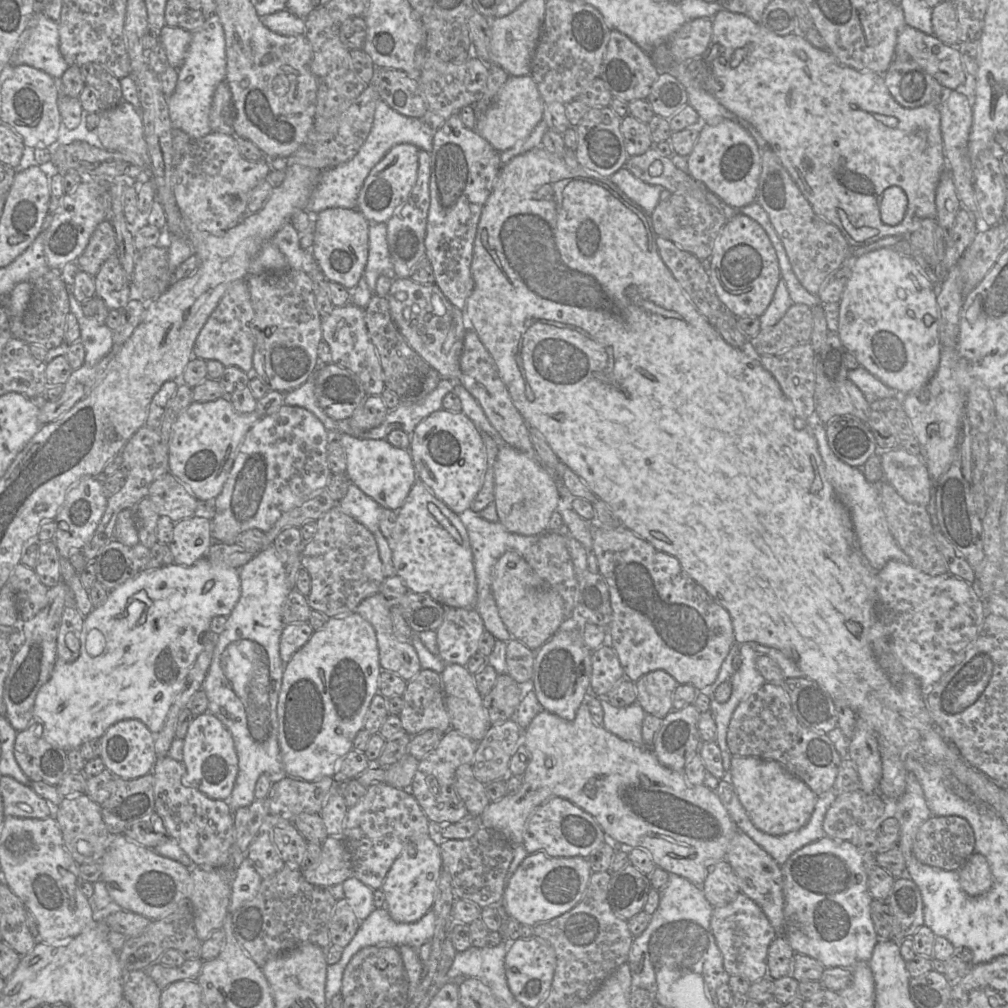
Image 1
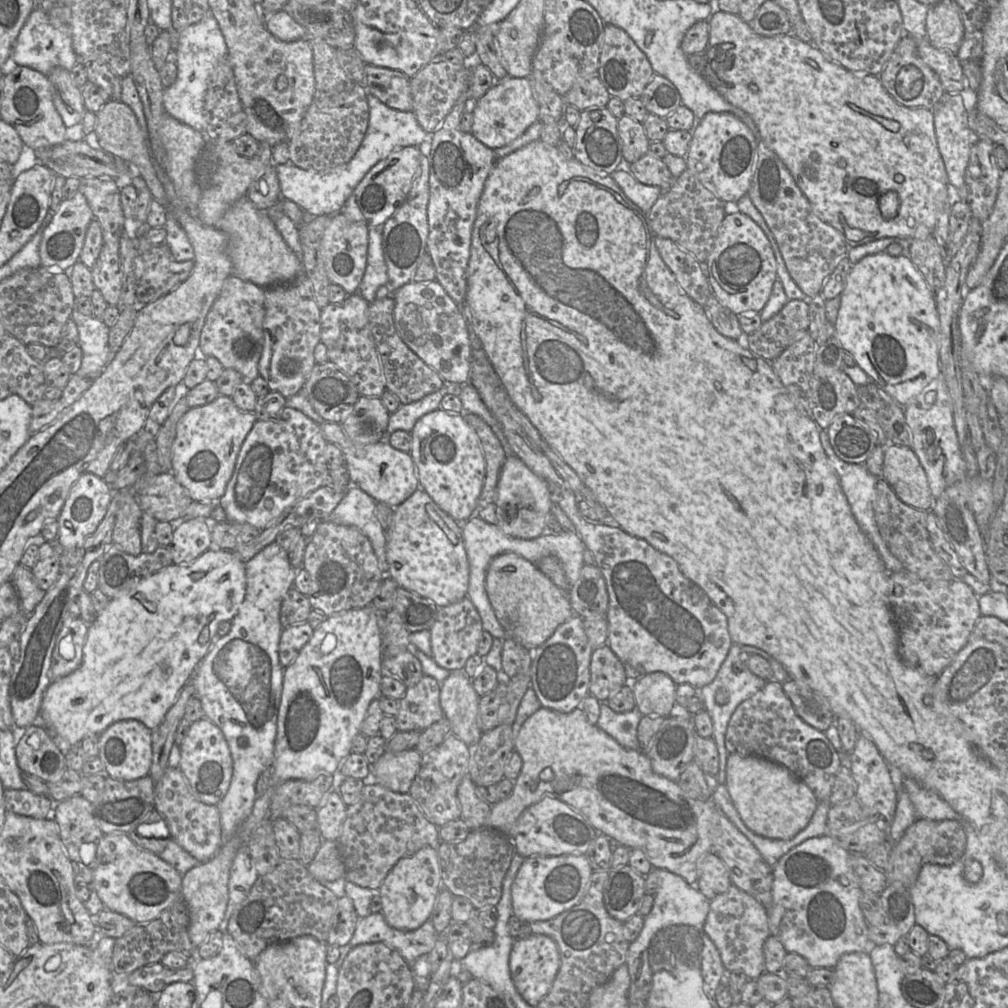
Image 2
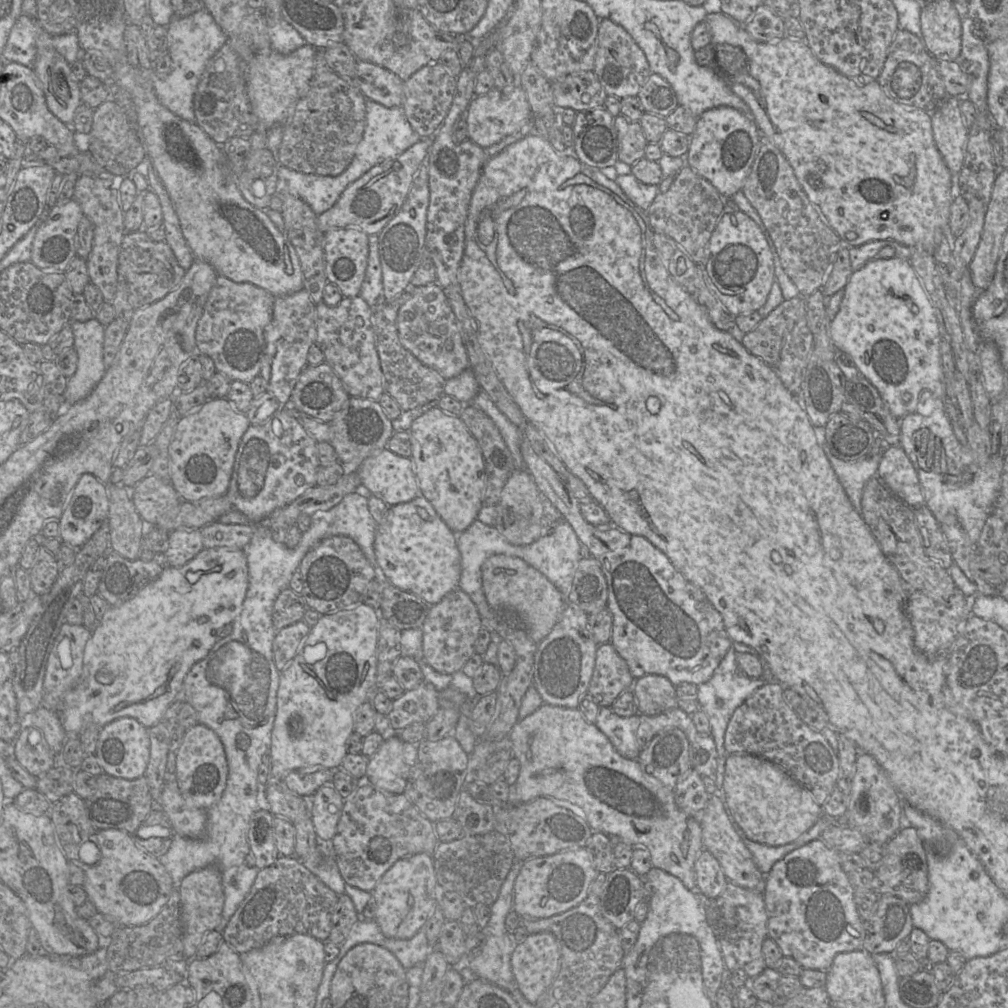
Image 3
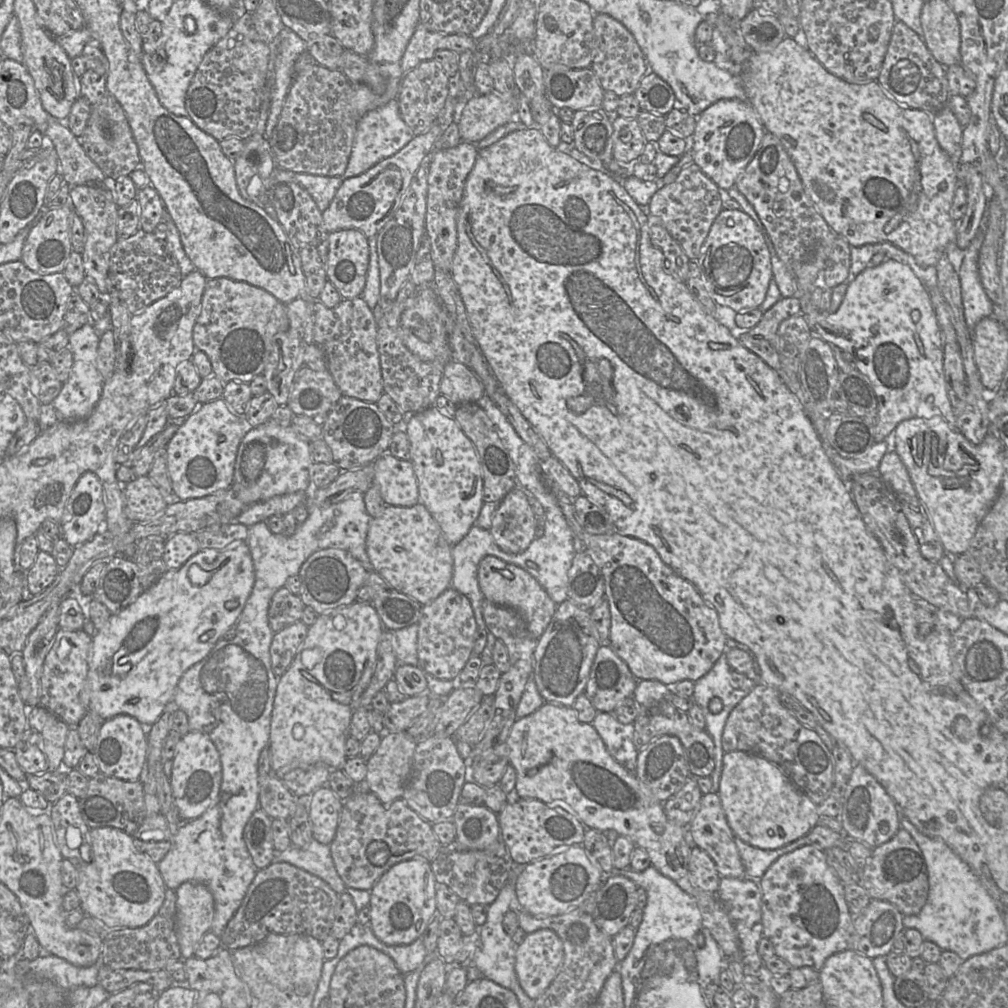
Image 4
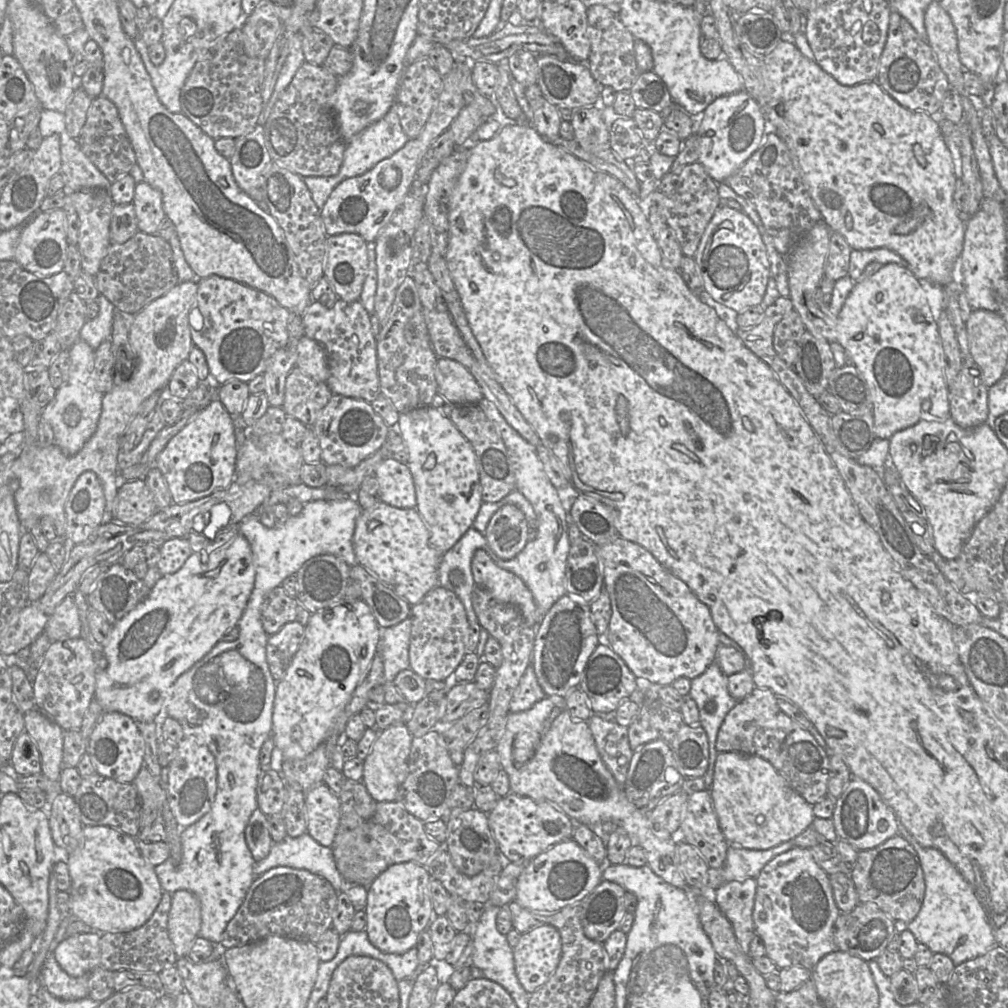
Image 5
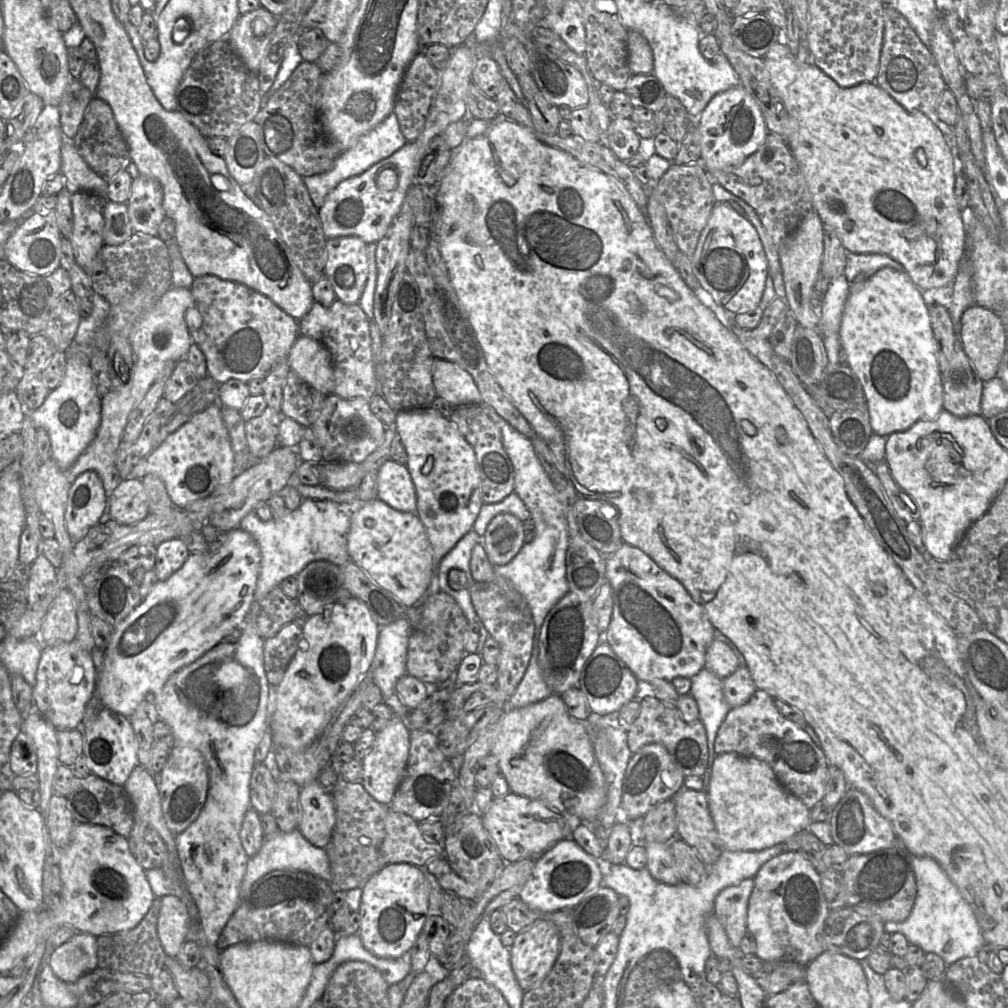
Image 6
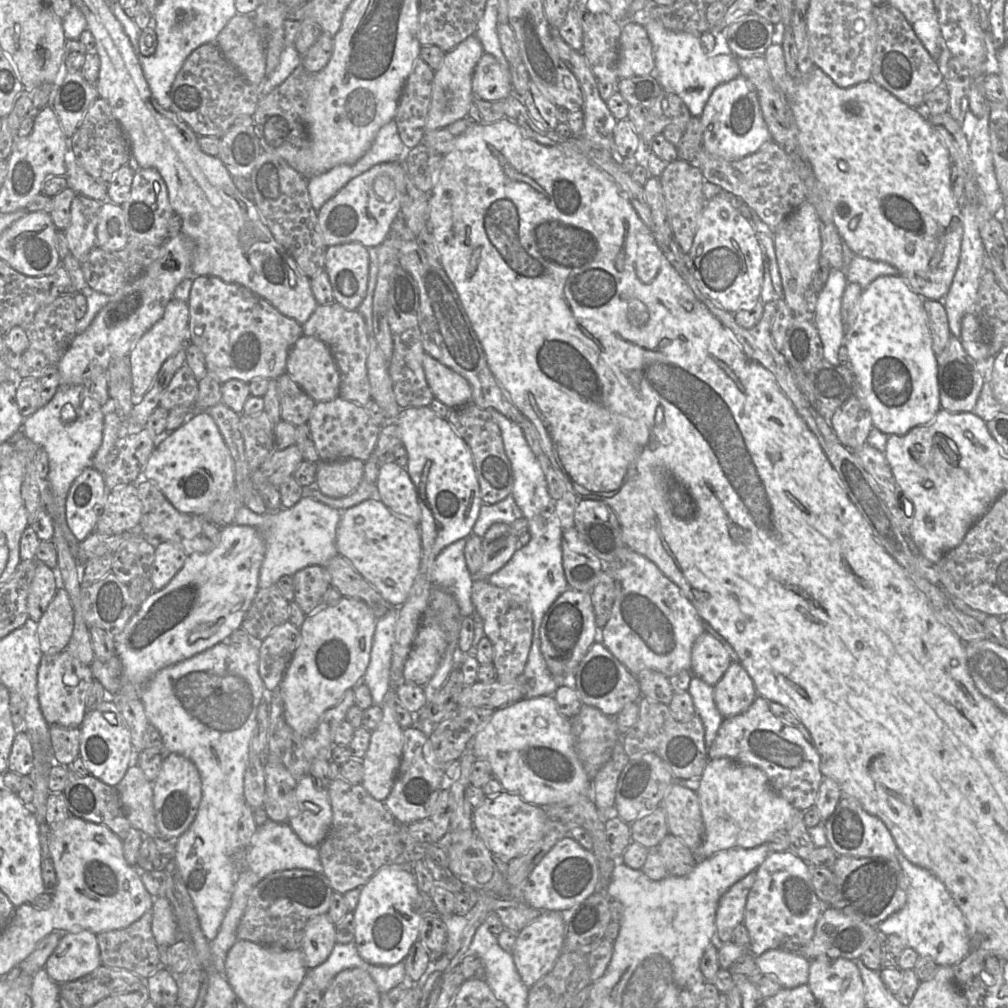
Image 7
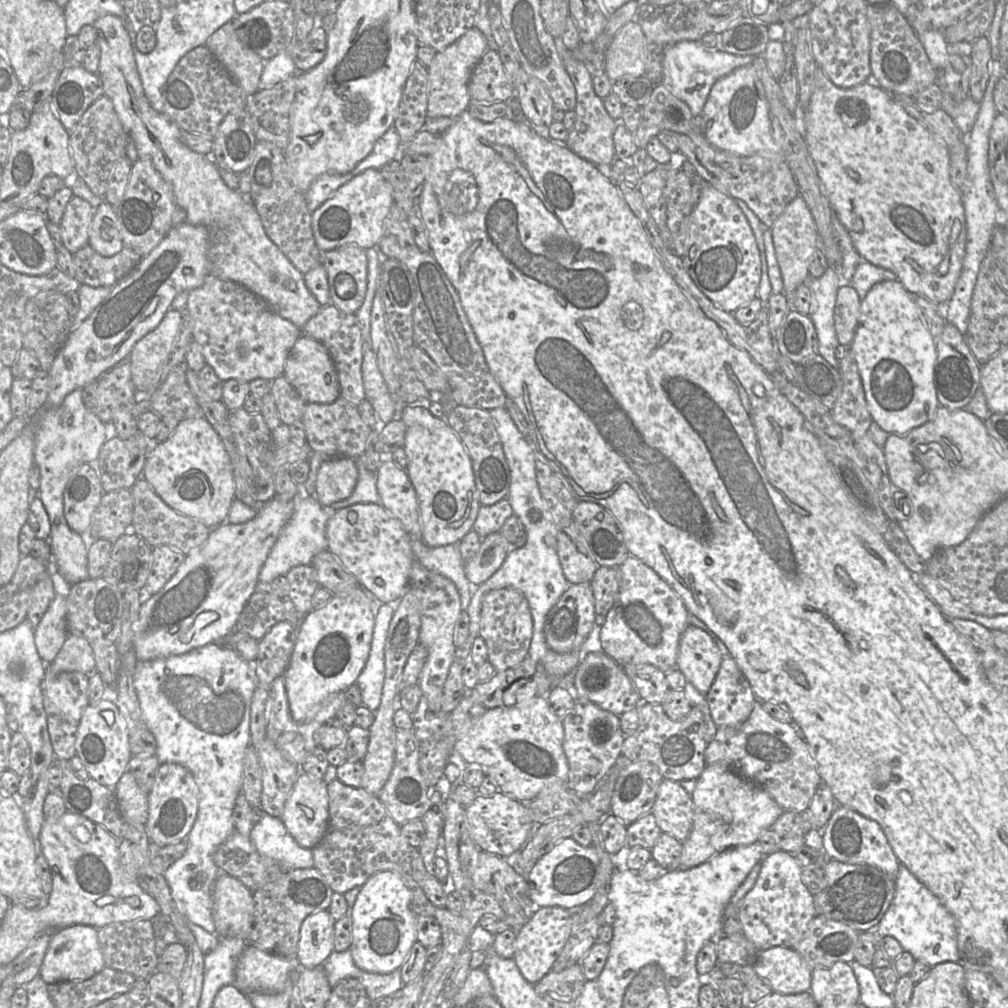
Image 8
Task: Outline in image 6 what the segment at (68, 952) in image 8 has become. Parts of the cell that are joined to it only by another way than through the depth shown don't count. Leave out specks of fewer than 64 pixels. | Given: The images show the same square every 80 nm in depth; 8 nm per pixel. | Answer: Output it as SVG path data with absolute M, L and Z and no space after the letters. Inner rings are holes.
M77 932L52 951L48 964L58 979L74 983L98 968L97 951L97 937L86 932Z

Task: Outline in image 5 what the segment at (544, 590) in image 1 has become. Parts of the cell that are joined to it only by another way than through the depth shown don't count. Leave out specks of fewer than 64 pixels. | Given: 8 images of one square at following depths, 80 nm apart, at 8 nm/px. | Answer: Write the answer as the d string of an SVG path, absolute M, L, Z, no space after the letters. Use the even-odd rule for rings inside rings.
M482 548L475 551L471 570L478 586L488 589L496 599L516 605L527 625L538 626L542 618L531 591L519 576L497 566Z

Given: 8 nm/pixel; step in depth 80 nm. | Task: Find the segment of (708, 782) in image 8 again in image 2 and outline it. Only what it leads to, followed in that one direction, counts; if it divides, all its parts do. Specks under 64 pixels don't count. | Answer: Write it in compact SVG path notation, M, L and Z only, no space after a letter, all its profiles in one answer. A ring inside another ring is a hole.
M729 754L725 785L744 824L770 839L787 840L796 836L809 824L818 805L810 788L786 767L755 755Z

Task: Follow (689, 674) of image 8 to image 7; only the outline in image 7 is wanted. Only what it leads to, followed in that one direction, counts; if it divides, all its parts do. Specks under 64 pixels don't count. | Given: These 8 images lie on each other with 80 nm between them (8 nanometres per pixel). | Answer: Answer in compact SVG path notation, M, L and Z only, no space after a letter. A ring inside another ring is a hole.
M705 631L693 645L690 671L710 686L715 686L731 662L720 641Z

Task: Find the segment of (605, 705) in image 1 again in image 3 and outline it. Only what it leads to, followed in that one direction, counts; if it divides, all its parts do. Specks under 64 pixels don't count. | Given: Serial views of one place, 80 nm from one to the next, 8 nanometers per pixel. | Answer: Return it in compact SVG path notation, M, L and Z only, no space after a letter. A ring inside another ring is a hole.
M600 707L594 724L607 736L621 756L637 759L642 750L636 739L639 723L639 713L629 717L621 717L615 714L610 707Z

